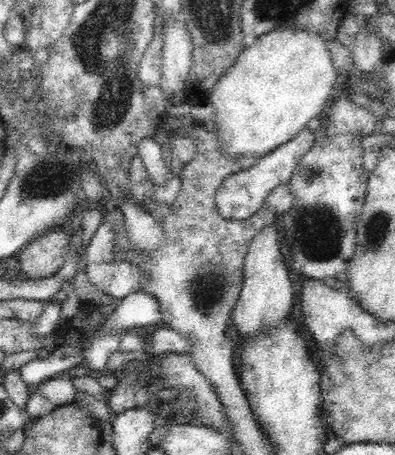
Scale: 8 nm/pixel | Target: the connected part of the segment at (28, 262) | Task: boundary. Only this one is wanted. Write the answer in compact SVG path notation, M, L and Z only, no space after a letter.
M45 231L30 241L15 256L22 277L41 280L54 276L68 256L68 236L64 232Z

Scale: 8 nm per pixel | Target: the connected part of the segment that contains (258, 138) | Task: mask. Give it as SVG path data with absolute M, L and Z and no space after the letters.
M280 28L259 36L250 48L246 47L240 52L240 56L218 77L209 96L216 114L216 133L226 155L236 159L258 159L293 140L308 127L312 118L318 117L326 100L334 96L333 86L341 72L332 66L329 43L317 32L301 28Z

